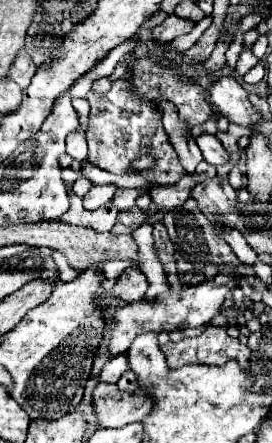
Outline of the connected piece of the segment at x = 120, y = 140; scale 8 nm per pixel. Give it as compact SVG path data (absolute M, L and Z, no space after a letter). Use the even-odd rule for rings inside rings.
M125 77L113 81L111 89L105 95L95 95L93 91L89 91L85 99L91 105L89 129L87 129L87 143L89 143L87 159L95 167L109 173L141 173L153 185L163 185L163 187L179 183L185 171L173 145L163 131L161 113L153 109L153 105L149 105L147 101L141 101L141 97L133 97L133 93L129 93L129 81L125 81ZM143 155L151 155L155 163L139 171L133 167L133 161Z

